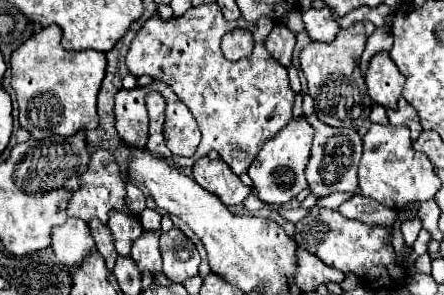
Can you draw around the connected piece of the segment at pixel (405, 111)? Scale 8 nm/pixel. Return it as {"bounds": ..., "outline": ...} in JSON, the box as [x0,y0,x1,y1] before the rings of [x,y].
{"bounds":[388,99,424,141],"outline":[[[400,99],[400,105],[396,111],[388,109],[388,119],[392,125],[408,125],[410,131],[412,131],[412,139],[416,141],[420,137],[420,133],[424,131],[422,125],[420,125],[420,119],[418,119],[418,113],[416,109],[406,101],[406,99]]]}

